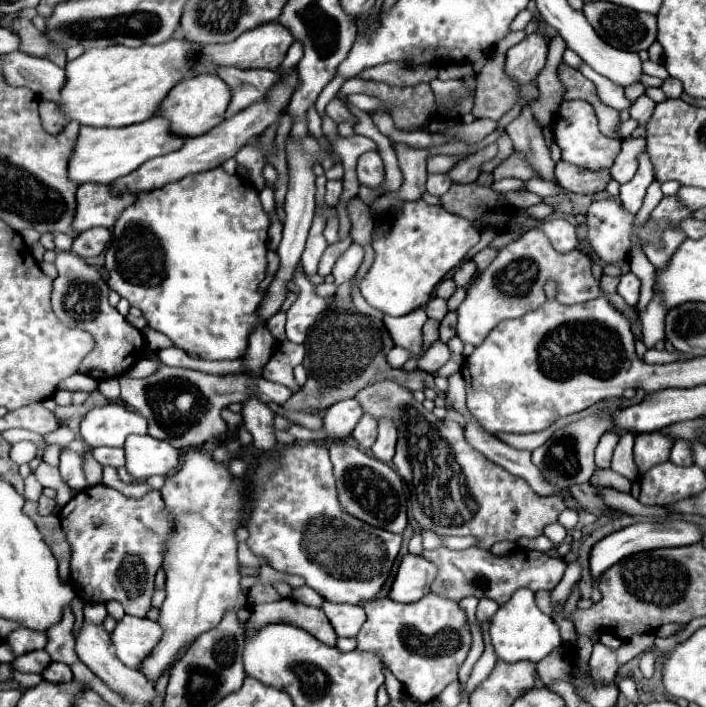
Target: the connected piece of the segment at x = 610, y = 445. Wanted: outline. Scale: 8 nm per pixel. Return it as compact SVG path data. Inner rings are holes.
M607 431L601 437L601 441L599 441L597 449L595 449L595 465L599 469L609 469L611 467L611 455L613 455L613 449L615 449L617 441L619 441L617 431Z

